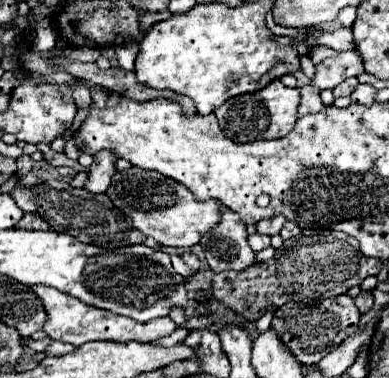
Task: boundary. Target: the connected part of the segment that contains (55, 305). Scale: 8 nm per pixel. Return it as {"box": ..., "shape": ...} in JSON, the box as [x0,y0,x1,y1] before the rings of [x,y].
{"box":[33,285,177,347],"shape":[[[35,285],[33,291],[39,295],[39,299],[43,301],[45,309],[47,309],[47,323],[43,325],[43,331],[55,339],[55,341],[63,341],[63,343],[71,343],[75,347],[81,347],[87,341],[119,341],[119,343],[127,343],[127,341],[141,341],[141,343],[151,343],[157,341],[161,337],[171,335],[177,325],[171,321],[171,317],[163,317],[163,319],[153,319],[149,323],[137,323],[129,317],[123,315],[115,315],[109,313],[105,309],[95,309],[89,307],[85,303],[81,303],[79,299],[51,289],[47,285]]]}

